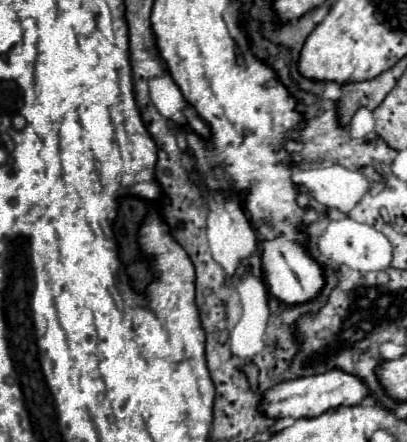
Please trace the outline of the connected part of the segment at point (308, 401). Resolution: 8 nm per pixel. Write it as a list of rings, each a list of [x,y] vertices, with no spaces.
[[[329,370],[325,374],[315,374],[307,378],[297,378],[297,380],[287,380],[271,390],[265,392],[261,412],[273,418],[313,418],[319,416],[321,412],[327,412],[329,408],[339,408],[339,406],[355,406],[361,404],[365,398],[371,396],[369,386],[355,374],[341,372],[341,370]]]

